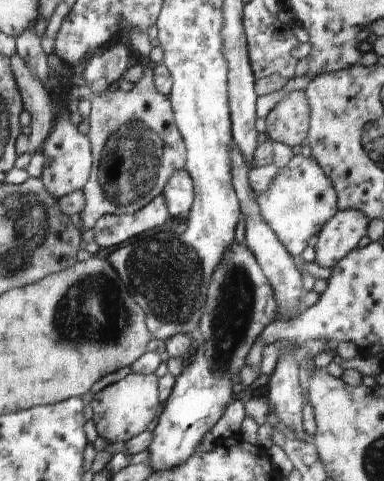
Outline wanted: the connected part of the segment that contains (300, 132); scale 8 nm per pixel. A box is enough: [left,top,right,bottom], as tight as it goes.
[264,90,311,146]

